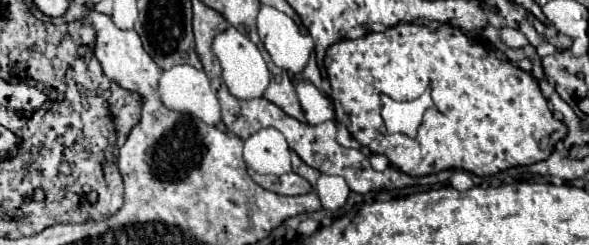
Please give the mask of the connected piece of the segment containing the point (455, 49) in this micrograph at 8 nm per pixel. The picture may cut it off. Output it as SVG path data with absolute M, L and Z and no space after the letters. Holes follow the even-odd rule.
M399 23L379 33L367 33L359 39L343 39L329 47L325 55L325 69L331 83L335 121L345 125L355 141L371 153L385 155L393 167L407 175L431 175L445 169L463 169L481 177L495 175L509 167L533 165L547 159L555 143L567 133L563 121L555 119L549 111L547 99L541 95L531 73L511 65L509 61L497 59L493 49L487 51L485 45L453 25L441 25L441 29L431 31L425 25ZM427 87L431 89L433 107L425 111L417 137L389 135L381 119L379 95L385 93L391 95L391 99L417 99ZM543 139L547 141L545 147L541 147Z

